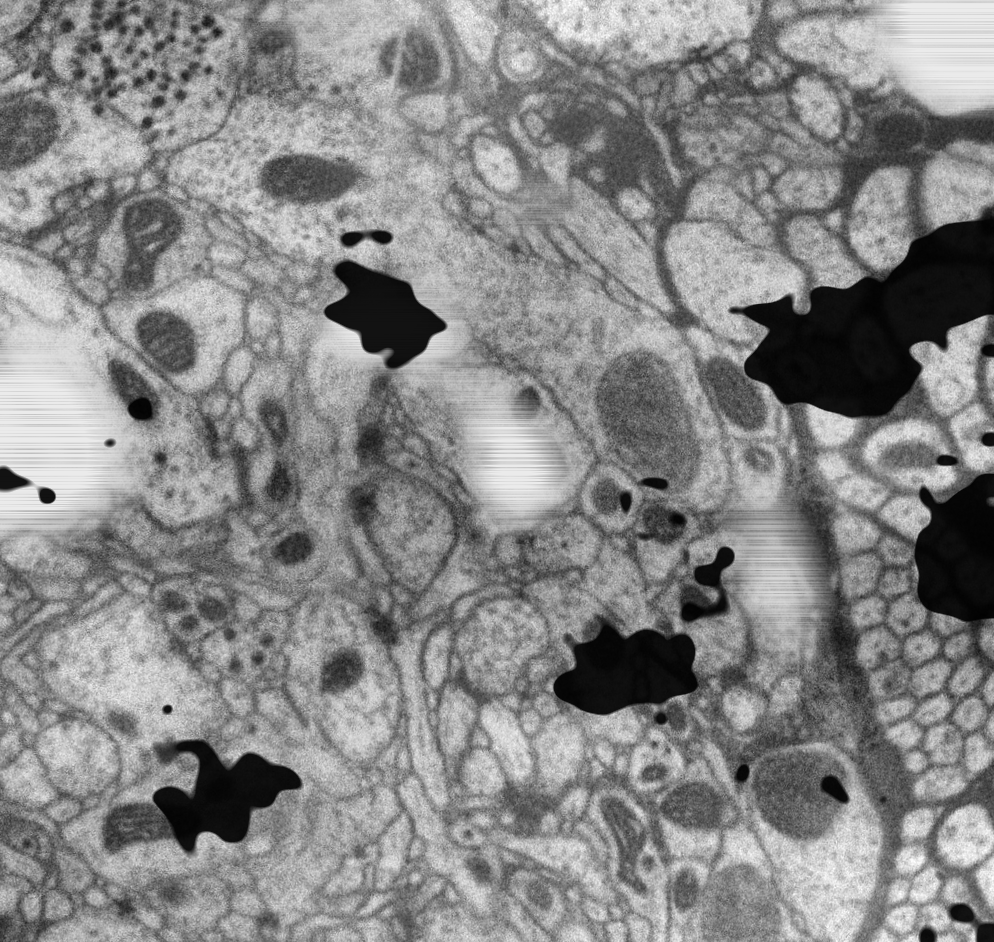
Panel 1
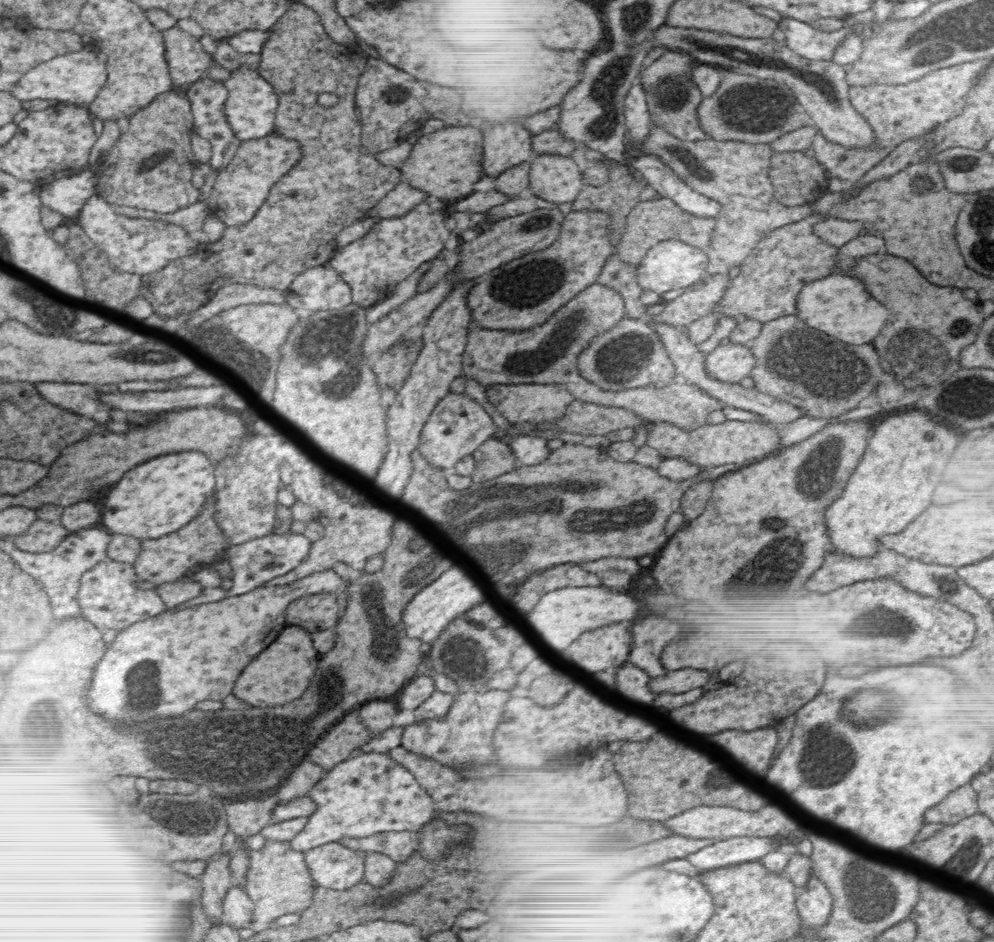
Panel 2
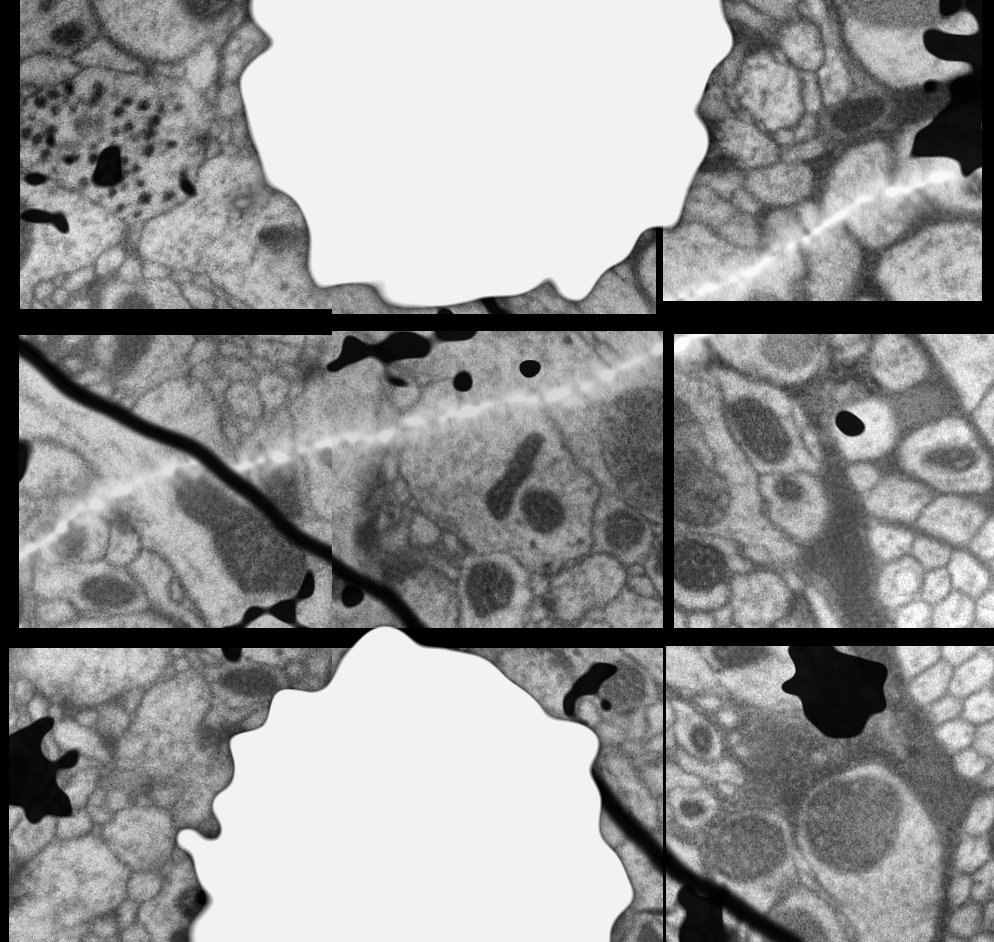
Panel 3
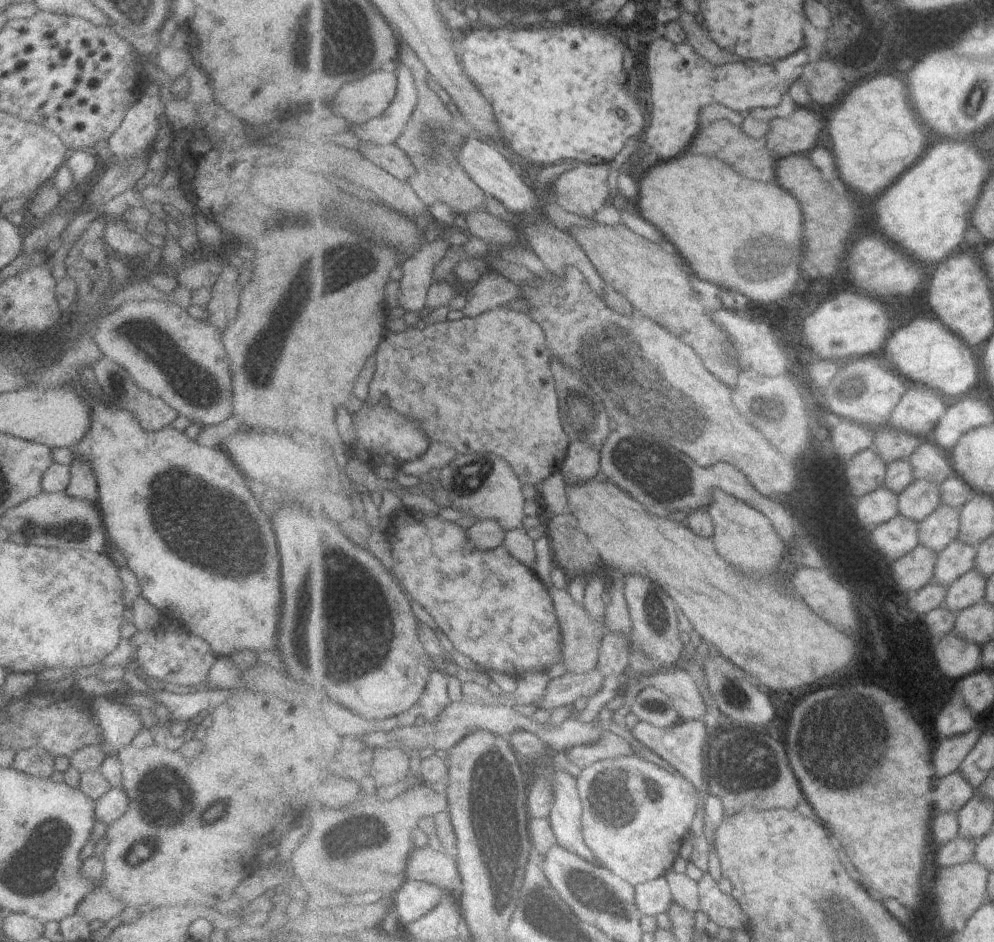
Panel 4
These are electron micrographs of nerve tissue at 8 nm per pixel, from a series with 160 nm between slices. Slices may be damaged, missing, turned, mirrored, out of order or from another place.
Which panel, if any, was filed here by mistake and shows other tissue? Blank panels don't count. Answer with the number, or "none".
2

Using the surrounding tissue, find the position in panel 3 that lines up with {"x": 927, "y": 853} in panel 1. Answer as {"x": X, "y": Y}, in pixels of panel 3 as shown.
{"x": 977, "y": 864}

